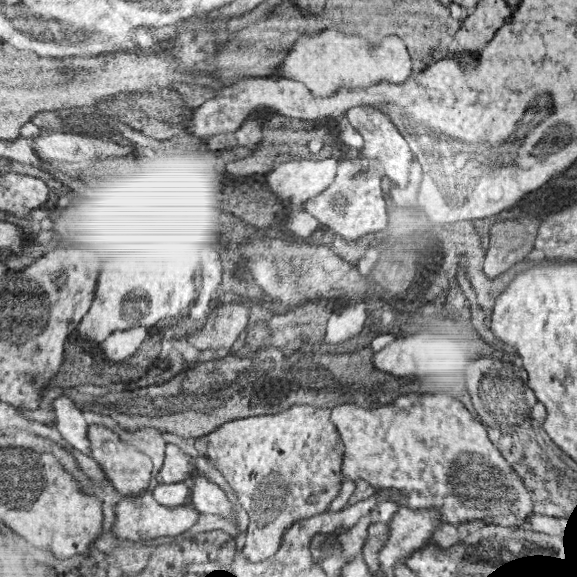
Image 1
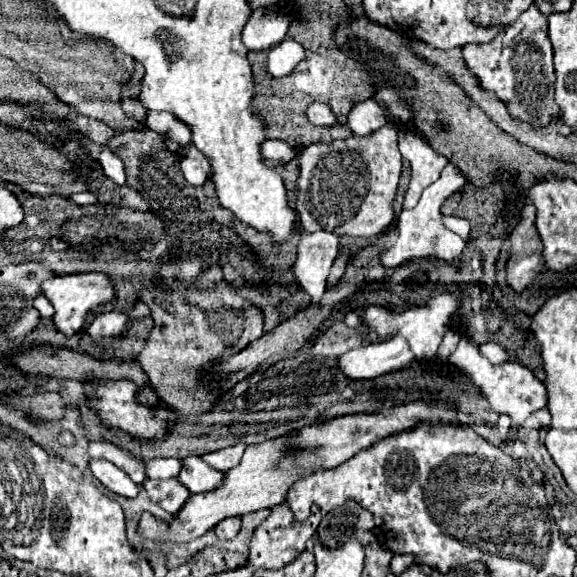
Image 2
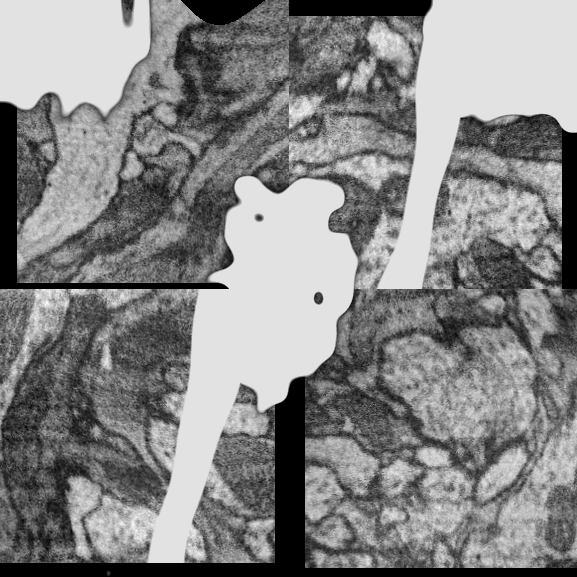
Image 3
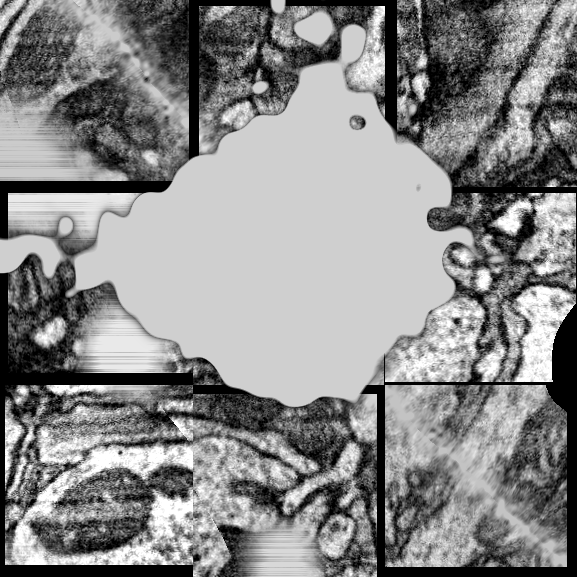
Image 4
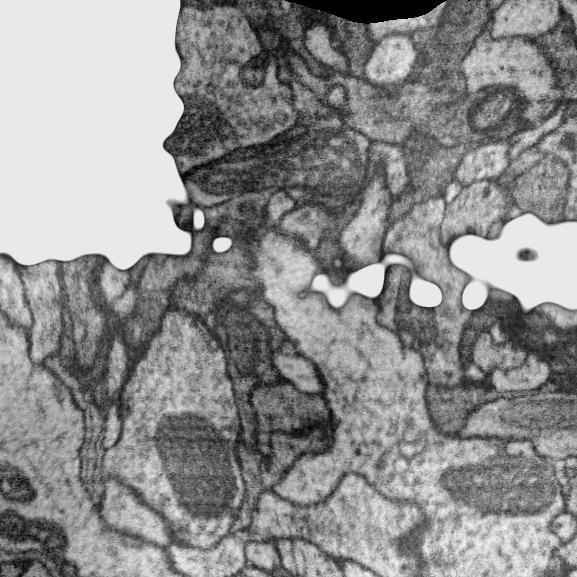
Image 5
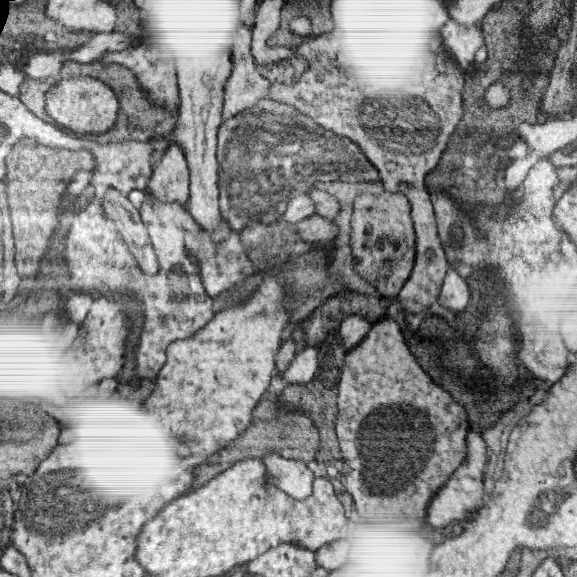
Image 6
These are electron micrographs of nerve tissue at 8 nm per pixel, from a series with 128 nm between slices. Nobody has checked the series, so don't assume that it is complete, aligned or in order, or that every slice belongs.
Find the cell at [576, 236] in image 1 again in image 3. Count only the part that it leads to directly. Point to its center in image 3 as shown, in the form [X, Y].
[17, 312]

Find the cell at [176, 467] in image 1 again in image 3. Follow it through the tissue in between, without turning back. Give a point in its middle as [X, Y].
[398, 477]

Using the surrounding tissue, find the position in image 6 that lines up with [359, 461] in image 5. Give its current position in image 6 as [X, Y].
[234, 449]

